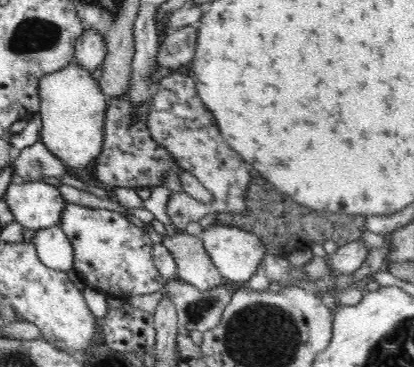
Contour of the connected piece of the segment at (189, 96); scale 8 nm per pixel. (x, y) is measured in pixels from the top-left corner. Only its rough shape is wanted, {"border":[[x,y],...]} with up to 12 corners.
{"border":[[166,72],[147,112],[176,172],[166,212],[178,231],[206,214],[246,212],[250,164],[220,135],[190,76]]}

